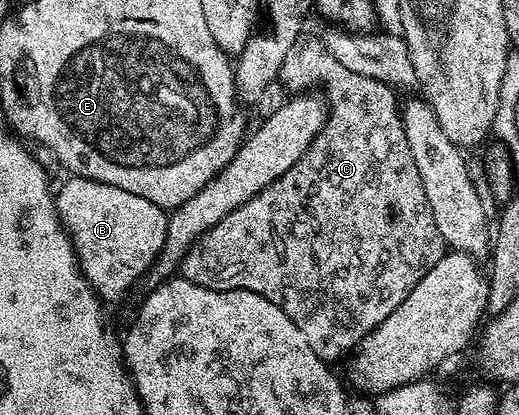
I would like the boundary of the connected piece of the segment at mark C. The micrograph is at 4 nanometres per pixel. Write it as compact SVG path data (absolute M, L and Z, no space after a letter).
M310 32L299 34L297 40L293 40L292 46L285 52L285 60L281 60L278 81L283 83L284 89L288 92L311 92L316 89L315 85L320 86L318 89L327 104L327 119L323 121L323 127L317 132L313 144L309 144L305 156L301 156L301 160L297 160L297 164L293 164L293 168L289 168L285 176L273 180L273 184L257 192L253 200L245 200L245 204L229 212L191 245L179 261L178 273L194 286L204 286L210 290L248 290L257 292L257 296L265 296L265 300L273 300L273 304L277 304L277 308L281 308L281 312L285 312L285 316L289 316L289 320L293 320L293 324L301 328L309 348L317 352L321 361L331 364L338 354L346 355L354 351L363 337L373 332L373 328L377 328L377 324L381 324L381 320L385 320L385 316L389 316L389 312L393 312L393 308L397 308L397 304L401 304L401 300L405 300L405 296L409 296L409 292L417 288L417 280L421 280L421 276L425 276L425 272L433 268L437 260L443 258L445 243L441 232L437 232L437 224L433 224L433 212L429 212L429 200L425 200L421 172L417 172L417 164L413 164L413 156L407 147L401 106L398 101L395 103L396 91L392 87L369 76L349 72L349 68L341 65L327 51L322 37L315 35L314 38Z

